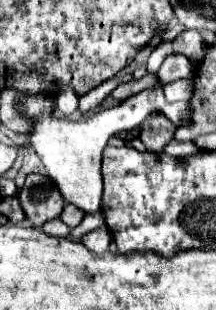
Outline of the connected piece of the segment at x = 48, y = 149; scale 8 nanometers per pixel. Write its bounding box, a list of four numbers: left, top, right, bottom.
[18,53,196,213]

